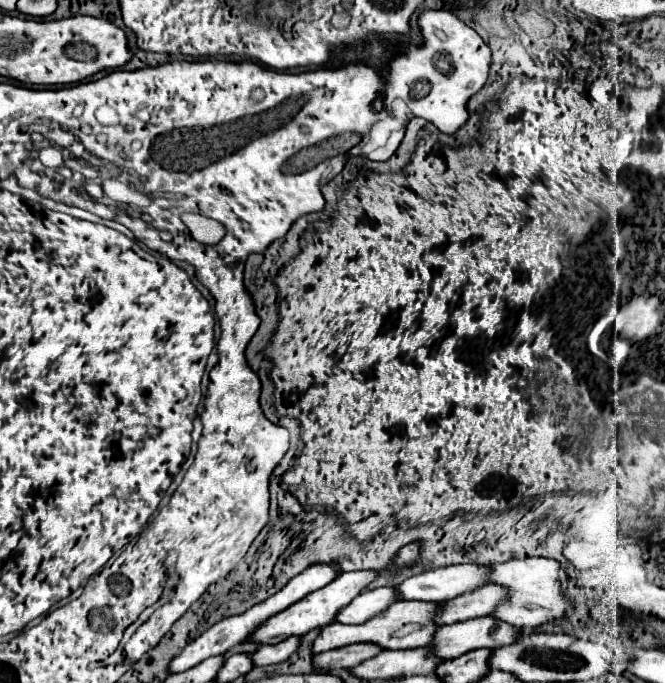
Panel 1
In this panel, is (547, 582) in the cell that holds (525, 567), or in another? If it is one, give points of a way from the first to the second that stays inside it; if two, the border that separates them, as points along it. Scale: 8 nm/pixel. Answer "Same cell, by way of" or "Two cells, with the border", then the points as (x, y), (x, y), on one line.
Same cell, by way of (536, 576)

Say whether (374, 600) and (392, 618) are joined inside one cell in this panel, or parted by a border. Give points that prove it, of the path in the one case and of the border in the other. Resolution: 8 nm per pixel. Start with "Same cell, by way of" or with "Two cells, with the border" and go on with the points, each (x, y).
Two cells, with the border (335, 621), (347, 625), (363, 624), (370, 621), (370, 618), (373, 618), (376, 614), (383, 613), (388, 606), (395, 605), (397, 601)

